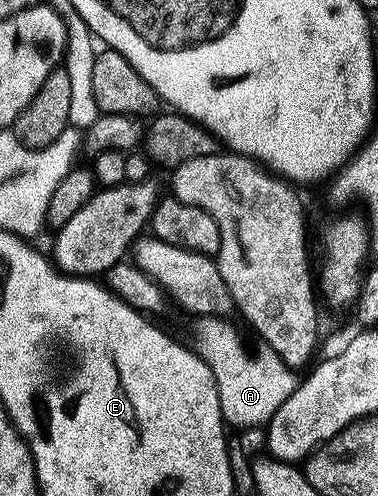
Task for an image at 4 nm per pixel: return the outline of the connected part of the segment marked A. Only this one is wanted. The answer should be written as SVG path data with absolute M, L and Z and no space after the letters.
M203 318L198 321L199 337L193 343L194 351L213 370L213 378L217 382L217 390L221 398L221 410L224 421L232 429L235 428L255 428L258 424L262 426L270 425L272 418L293 398L293 394L299 389L301 380L296 369L289 367L278 354L270 350L263 350L260 356L250 356L247 353L247 344L243 341L243 336L228 321L223 318Z

